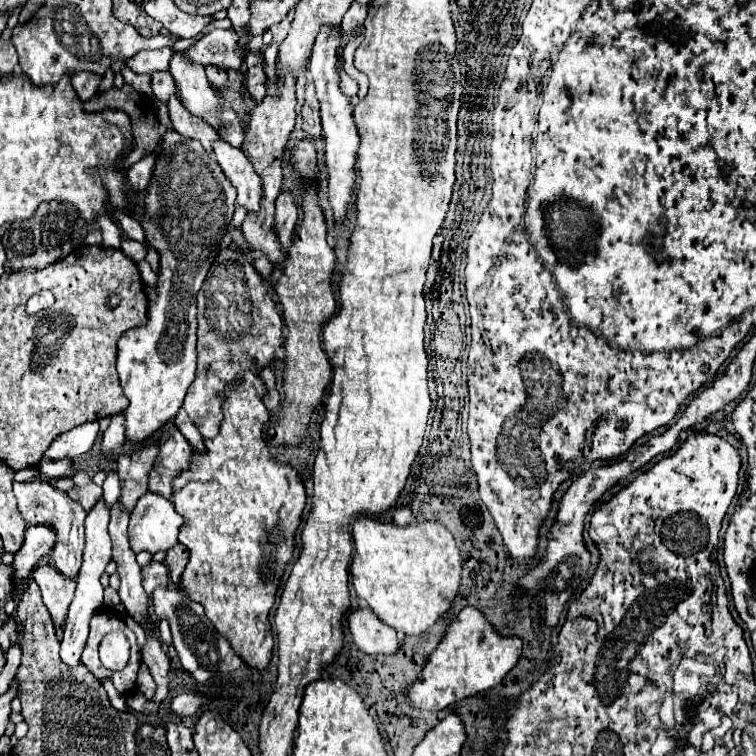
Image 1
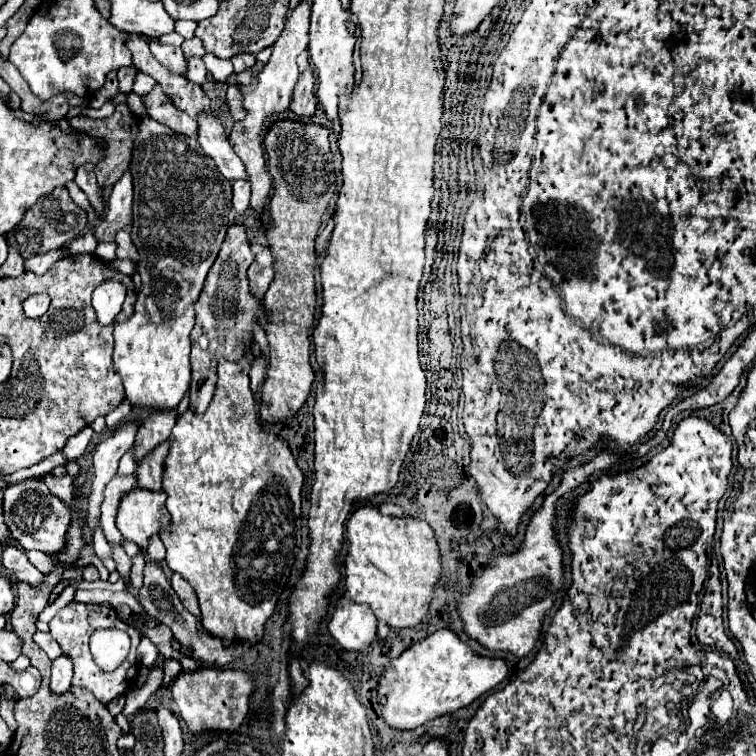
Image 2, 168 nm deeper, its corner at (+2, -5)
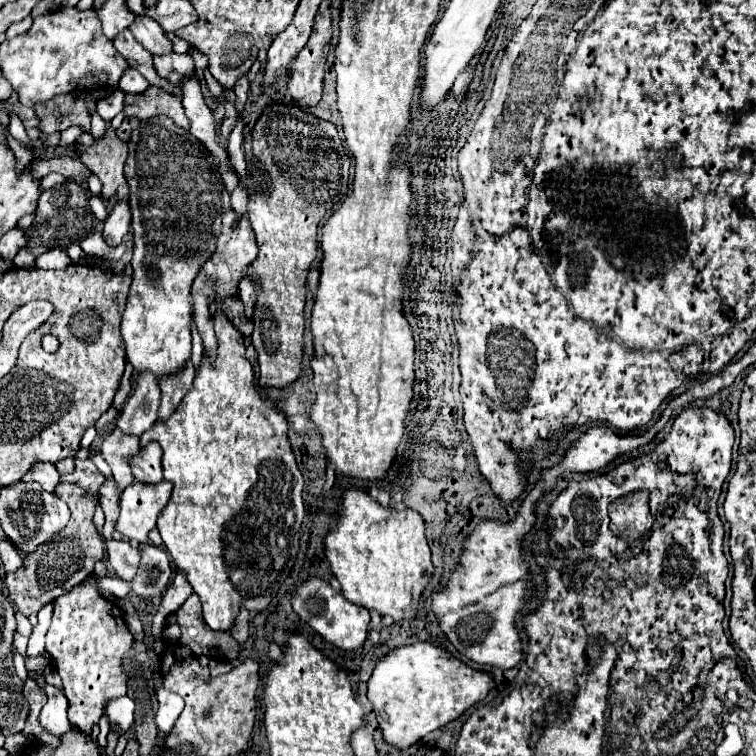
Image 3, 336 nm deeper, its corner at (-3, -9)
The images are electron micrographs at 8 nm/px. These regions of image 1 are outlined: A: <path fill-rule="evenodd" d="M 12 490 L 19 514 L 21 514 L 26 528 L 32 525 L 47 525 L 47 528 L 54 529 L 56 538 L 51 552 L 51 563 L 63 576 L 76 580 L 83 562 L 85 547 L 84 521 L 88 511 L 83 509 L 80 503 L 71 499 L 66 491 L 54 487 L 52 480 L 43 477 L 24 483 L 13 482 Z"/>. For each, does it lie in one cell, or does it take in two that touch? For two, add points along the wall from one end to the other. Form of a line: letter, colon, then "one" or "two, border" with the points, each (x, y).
A: one

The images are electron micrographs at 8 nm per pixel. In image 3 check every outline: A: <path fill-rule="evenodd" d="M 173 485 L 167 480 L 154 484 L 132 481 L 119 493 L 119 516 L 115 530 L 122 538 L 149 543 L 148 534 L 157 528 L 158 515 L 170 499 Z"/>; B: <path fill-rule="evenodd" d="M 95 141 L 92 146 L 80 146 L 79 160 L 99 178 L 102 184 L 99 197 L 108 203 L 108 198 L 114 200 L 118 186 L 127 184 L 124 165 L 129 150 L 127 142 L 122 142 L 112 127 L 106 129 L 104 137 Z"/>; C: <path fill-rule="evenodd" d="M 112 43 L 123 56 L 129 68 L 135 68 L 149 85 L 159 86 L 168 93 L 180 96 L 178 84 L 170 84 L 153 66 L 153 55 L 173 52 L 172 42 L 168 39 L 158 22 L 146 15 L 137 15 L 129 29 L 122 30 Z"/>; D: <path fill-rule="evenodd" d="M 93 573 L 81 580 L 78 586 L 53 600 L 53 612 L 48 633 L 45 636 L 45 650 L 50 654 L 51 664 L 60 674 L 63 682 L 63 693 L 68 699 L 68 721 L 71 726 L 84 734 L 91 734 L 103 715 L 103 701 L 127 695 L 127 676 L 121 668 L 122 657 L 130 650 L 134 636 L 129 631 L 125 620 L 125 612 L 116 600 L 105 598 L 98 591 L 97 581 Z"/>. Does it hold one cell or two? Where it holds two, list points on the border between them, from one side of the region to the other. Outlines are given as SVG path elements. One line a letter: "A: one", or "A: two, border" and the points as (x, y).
A: one
B: one
C: two, border (129, 28), (132, 35), (152, 55)
D: one

